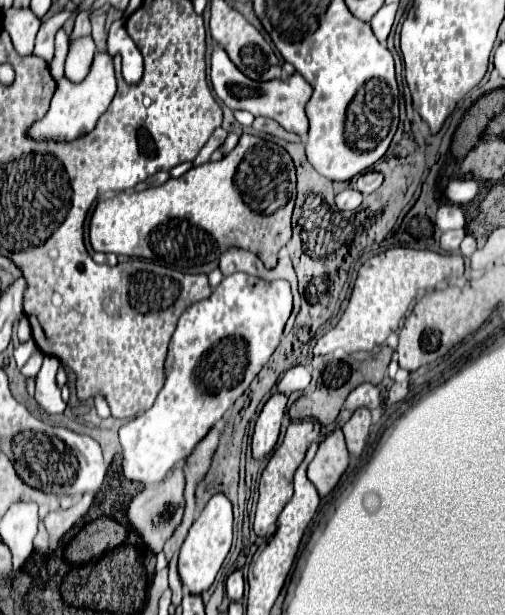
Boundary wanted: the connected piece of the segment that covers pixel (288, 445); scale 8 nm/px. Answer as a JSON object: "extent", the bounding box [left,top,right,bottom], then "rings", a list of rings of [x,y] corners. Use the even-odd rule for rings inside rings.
{"extent":[254,421,312,538],"rings":[[[292,421],[288,425],[288,431],[286,431],[286,437],[284,437],[282,445],[272,453],[272,457],[270,457],[270,461],[268,461],[264,473],[262,473],[260,499],[258,499],[258,505],[256,505],[256,519],[254,519],[254,531],[256,531],[258,537],[269,538],[276,532],[276,519],[278,519],[280,511],[284,509],[284,505],[292,497],[292,477],[294,477],[298,465],[302,463],[302,459],[306,455],[306,449],[308,449],[308,437],[306,435],[310,431],[312,431],[310,421]]]}

